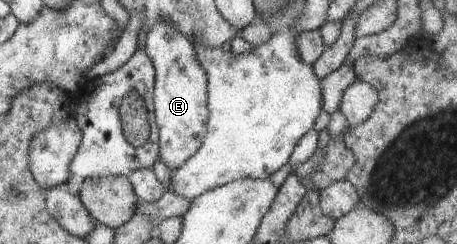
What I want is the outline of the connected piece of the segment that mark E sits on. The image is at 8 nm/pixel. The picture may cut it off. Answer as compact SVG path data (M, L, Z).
M163 17L155 21L153 29L147 34L143 50L150 57L155 71L153 105L161 161L175 171L201 149L205 139L209 121L207 75L199 65L189 39L181 35L171 21L163 21Z

